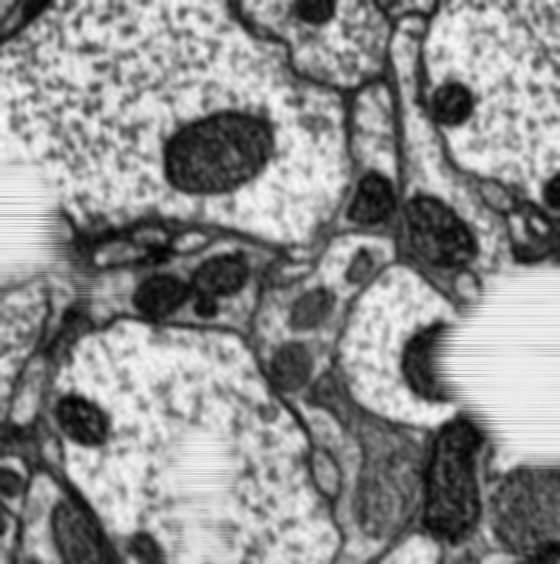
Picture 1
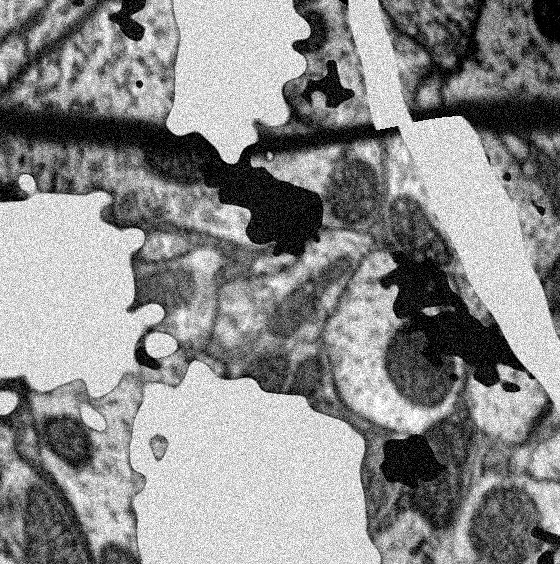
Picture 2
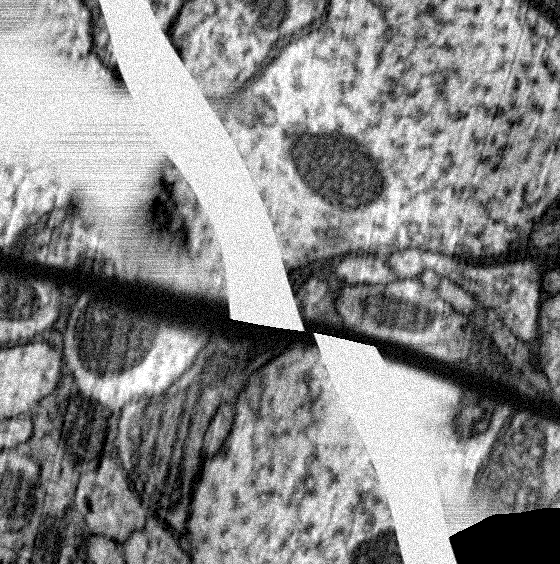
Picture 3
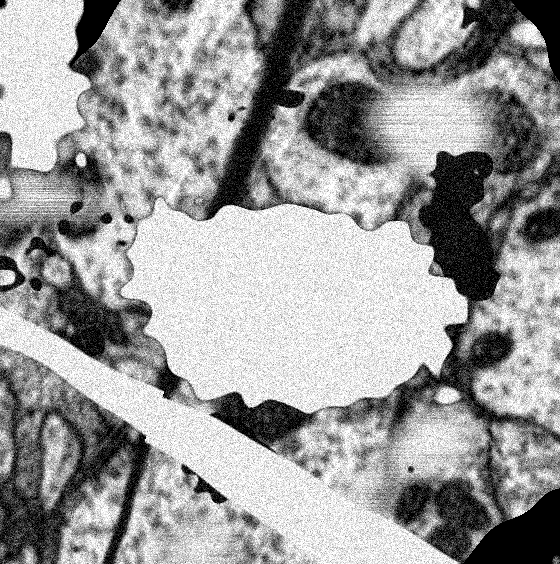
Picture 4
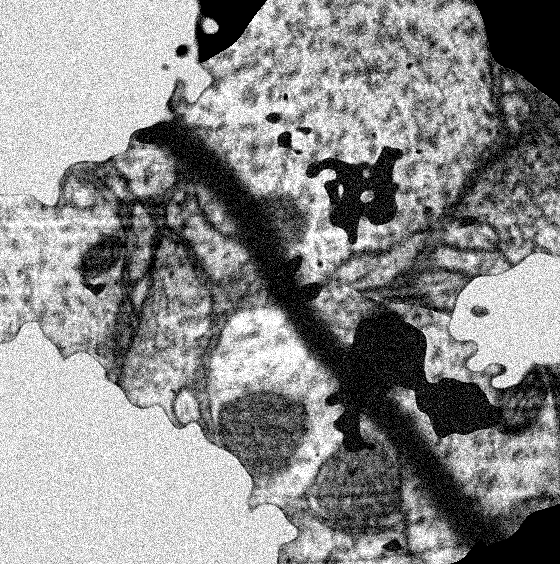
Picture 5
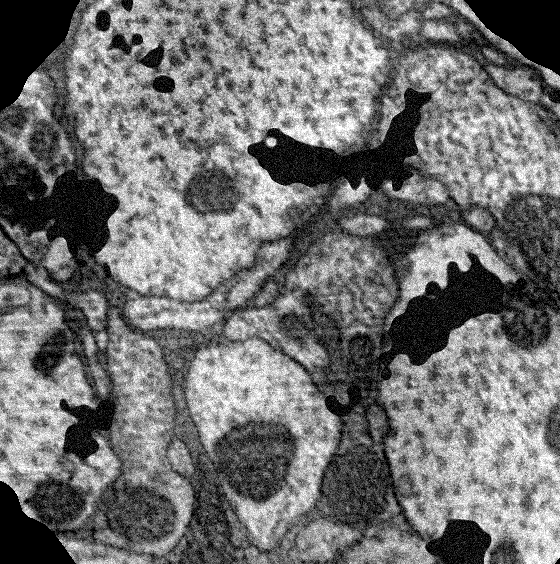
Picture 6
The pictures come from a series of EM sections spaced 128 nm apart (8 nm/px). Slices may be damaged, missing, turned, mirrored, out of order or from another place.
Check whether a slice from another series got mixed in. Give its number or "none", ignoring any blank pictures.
none

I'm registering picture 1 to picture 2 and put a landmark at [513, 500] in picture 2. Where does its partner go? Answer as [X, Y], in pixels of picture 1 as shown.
[539, 483]

